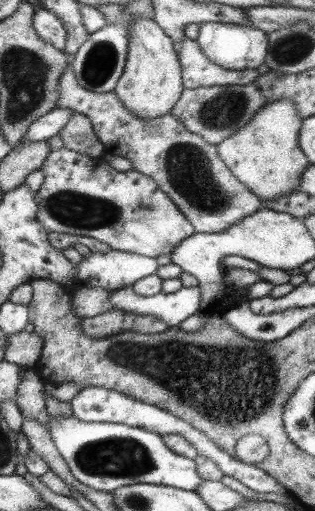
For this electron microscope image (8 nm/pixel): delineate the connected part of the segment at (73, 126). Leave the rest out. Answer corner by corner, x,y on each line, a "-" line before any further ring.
73,112
67,123
59,129
63,147
88,155
91,157
100,157
104,155
104,147
97,139
92,130
90,121
86,116

